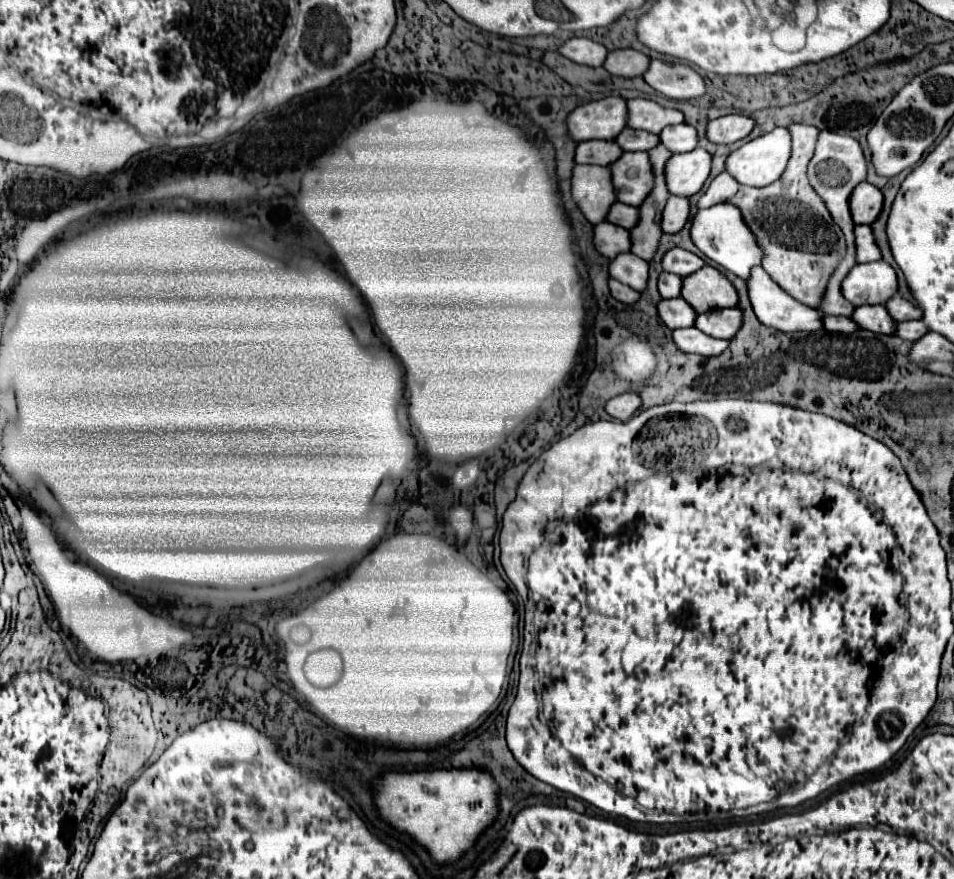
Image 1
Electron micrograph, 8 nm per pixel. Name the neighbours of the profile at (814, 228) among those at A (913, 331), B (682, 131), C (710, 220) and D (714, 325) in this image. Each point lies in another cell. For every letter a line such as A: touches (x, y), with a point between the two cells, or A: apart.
A: apart
B: apart
C: touches (743, 219)
D: apart

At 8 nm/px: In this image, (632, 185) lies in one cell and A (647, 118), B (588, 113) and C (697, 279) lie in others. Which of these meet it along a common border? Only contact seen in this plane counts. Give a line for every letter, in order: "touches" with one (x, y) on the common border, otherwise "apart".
A: apart
B: apart
C: apart

